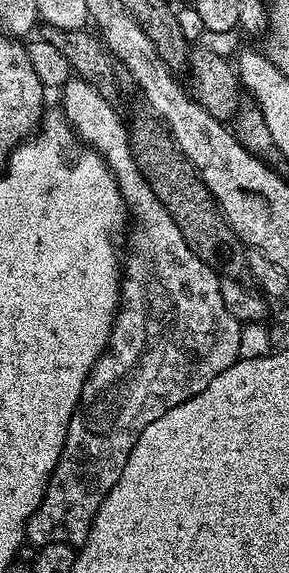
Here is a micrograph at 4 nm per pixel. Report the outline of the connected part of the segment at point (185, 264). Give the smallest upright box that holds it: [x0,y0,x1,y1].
[26,77,242,548]

